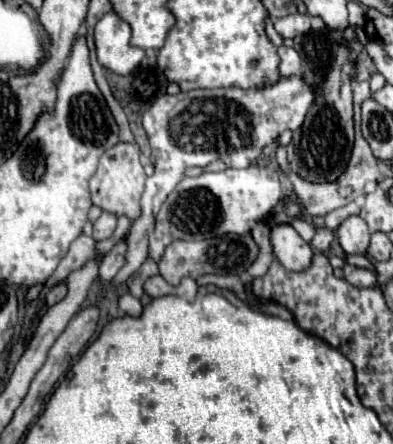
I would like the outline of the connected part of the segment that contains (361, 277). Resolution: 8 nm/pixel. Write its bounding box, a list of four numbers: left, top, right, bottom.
[344,263,376,287]

